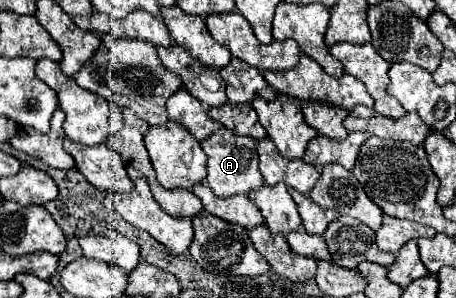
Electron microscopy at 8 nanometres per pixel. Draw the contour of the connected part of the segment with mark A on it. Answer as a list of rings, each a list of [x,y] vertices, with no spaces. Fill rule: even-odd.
[[[222,128],[214,132],[214,136],[202,140],[200,146],[208,156],[208,186],[218,198],[248,194],[250,190],[260,188],[264,184],[264,176],[260,174],[260,168],[258,168],[258,152],[256,152],[254,140],[246,136],[238,136],[228,128]]]

